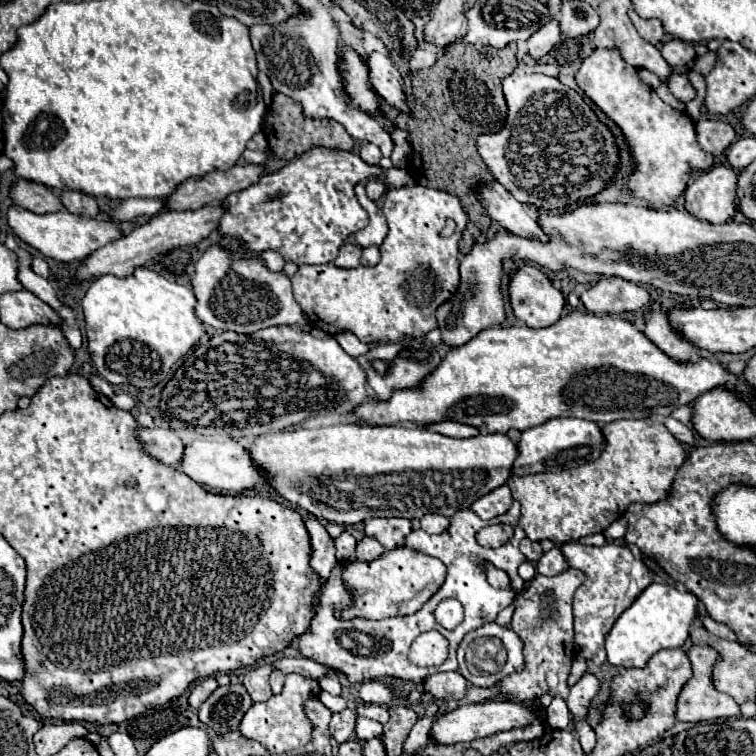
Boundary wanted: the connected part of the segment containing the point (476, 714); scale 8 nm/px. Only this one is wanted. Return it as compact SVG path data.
M486 700L482 704L468 704L468 706L460 706L452 712L446 712L442 716L438 716L432 722L432 728L428 732L428 738L434 740L436 744L458 744L458 742L472 742L476 738L484 738L496 732L504 732L504 730L512 730L512 728L522 728L528 726L532 722L544 722L546 714L536 710L530 710L522 704L514 704L510 700L502 700L502 702L492 702Z

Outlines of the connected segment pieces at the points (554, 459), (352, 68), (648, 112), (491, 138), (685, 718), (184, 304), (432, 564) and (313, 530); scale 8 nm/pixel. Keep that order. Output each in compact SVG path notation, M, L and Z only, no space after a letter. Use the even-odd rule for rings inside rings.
M556 418L548 420L548 424L524 430L516 448L518 456L512 464L512 476L530 476L540 472L562 472L596 460L604 448L604 438L598 424L580 418Z
M340 50L340 68L346 80L346 92L352 98L352 104L360 110L376 116L378 114L378 98L376 92L368 84L368 68L364 60L352 50Z
M596 48L588 58L584 58L576 74L576 82L628 138L632 156L638 164L636 172L628 180L628 192L632 192L636 198L646 200L652 206L674 204L674 200L686 190L692 172L712 168L714 158L698 146L692 118L686 112L678 112L664 104L656 90L644 84L638 70L630 66L616 50Z
M510 74L502 80L508 102L508 120L496 134L478 136L476 146L494 178L522 204L556 212L606 190L618 174L618 142L612 130L598 120L592 106L558 78L544 74Z
M692 646L688 652L688 658L692 662L692 678L684 684L680 696L678 696L678 710L676 718L680 722L704 722L704 720L716 720L716 718L732 718L740 716L738 704L732 700L732 696L720 692L714 688L712 682L712 666L718 660L718 652L710 646Z
M136 268L130 278L100 276L94 280L82 300L82 308L96 372L110 384L128 382L144 388L166 382L176 360L204 334L204 326L194 316L194 304L192 288L148 268Z
M394 548L386 550L380 558L372 562L348 562L344 570L344 582L354 592L356 604L338 614L340 618L388 618L388 616L404 616L418 612L444 584L446 566L442 560L422 554L412 548Z
M312 518L306 522L306 530L310 534L310 546L312 546L312 552L310 552L310 568L314 570L314 574L318 576L318 580L324 582L328 580L330 576L330 570L332 566L338 562L336 556L334 556L334 540L328 536L328 532L324 530L324 526Z

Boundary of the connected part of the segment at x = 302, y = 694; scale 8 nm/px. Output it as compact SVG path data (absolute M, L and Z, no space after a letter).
M288 674L282 694L272 696L266 702L252 704L252 708L244 714L244 718L240 722L240 732L244 736L264 744L270 752L276 752L276 754L308 744L312 740L312 726L308 724L308 718L302 712L302 704L312 694L314 696L320 694L320 686L314 680L308 680L300 674Z

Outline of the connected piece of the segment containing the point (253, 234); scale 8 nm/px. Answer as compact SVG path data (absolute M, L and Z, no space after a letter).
M312 146L306 150L300 158L286 164L284 168L276 172L262 174L260 180L246 190L228 194L220 206L224 208L224 214L218 224L218 234L226 238L236 238L240 242L240 248L244 252L262 252L262 250L274 250L278 252L286 262L292 264L328 264L334 262L338 256L340 246L348 240L350 234L358 232L368 224L364 208L358 204L358 198L354 194L356 182L381 178L393 188L402 186L414 186L414 178L404 168L382 168L366 164L356 150L346 152L338 148L326 148L326 146Z

